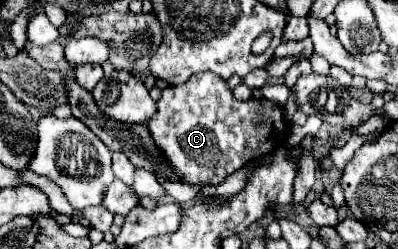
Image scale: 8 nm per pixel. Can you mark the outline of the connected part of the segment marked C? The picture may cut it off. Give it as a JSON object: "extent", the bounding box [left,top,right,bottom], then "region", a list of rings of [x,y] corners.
{"extent":[148,73,288,185],"region":[[[196,73],[182,85],[166,87],[148,129],[180,173],[180,181],[204,185],[216,185],[248,161],[272,153],[288,131],[282,107],[266,99],[236,101],[226,81],[212,73]]]}

